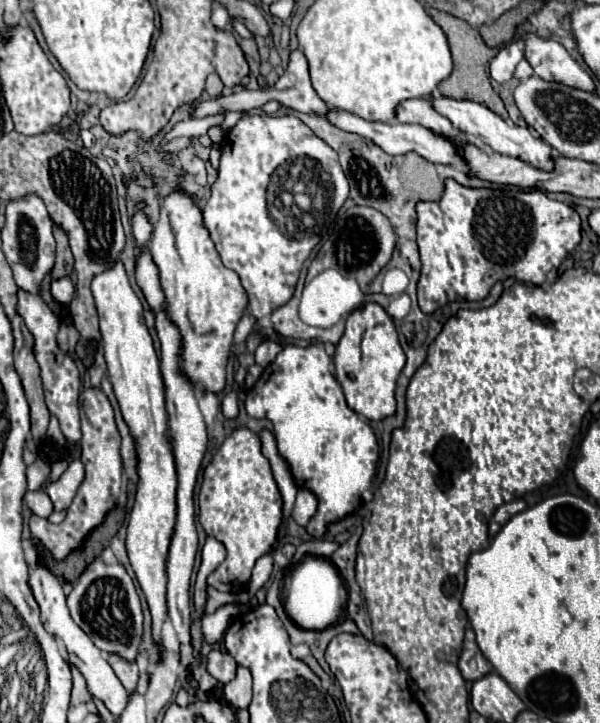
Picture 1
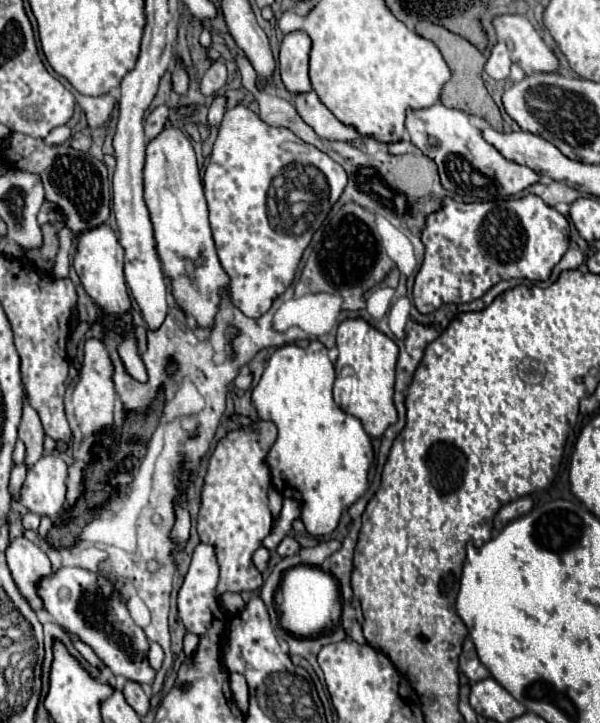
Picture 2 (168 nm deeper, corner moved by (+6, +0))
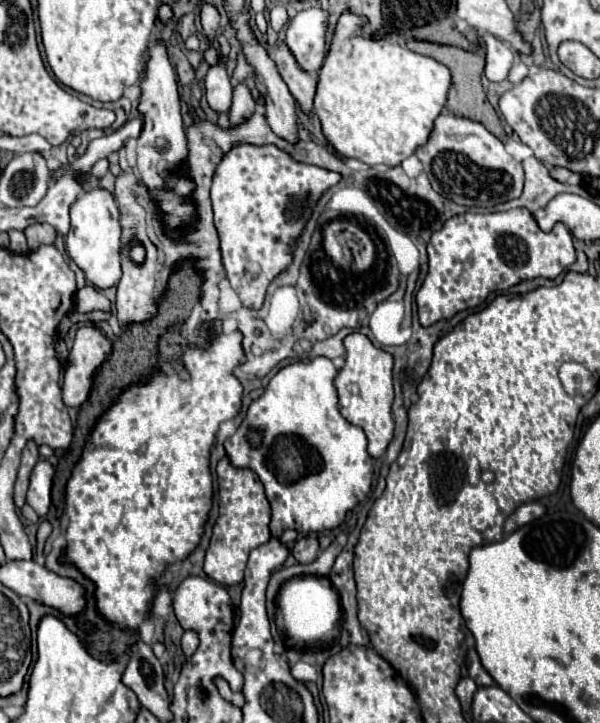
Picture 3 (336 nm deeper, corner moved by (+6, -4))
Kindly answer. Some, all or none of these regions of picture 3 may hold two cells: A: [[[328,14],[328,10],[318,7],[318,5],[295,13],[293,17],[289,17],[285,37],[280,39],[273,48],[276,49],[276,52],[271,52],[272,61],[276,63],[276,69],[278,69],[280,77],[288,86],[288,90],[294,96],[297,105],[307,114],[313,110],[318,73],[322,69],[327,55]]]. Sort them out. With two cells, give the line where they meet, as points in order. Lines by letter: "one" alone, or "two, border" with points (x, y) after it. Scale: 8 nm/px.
A: two, border (284, 38), (295, 60), (304, 69), (317, 76)

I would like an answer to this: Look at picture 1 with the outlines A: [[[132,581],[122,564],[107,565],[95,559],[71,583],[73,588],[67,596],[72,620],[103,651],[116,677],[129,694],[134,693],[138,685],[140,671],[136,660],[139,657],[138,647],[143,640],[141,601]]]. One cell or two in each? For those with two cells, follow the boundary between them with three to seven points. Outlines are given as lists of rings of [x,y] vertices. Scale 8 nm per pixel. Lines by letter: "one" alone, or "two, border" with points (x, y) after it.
A: two, border (105, 655), (108, 652), (115, 653), (135, 663)

